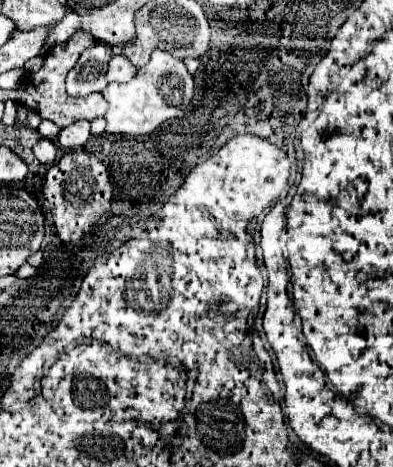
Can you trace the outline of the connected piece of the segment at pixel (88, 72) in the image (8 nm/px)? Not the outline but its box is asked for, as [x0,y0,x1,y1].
[66,43,112,97]

